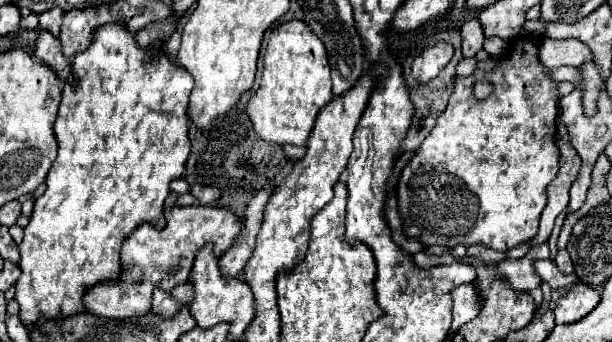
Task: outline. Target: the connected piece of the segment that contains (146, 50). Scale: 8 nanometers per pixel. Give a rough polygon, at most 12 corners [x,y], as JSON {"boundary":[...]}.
{"boundary":[[126,25],[78,53],[20,243],[32,325],[162,229],[194,77]]}

